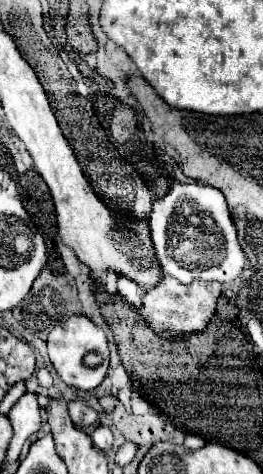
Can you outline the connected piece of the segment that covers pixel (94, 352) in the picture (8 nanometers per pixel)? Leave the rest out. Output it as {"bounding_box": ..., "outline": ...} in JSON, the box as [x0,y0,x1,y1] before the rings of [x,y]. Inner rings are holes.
{"bounding_box":[48,316,108,392],"outline":[[[70,316],[64,322],[56,324],[54,330],[48,334],[48,354],[60,378],[68,386],[74,386],[76,390],[84,390],[84,392],[94,390],[96,386],[100,386],[108,370],[106,334],[86,316]]]}

